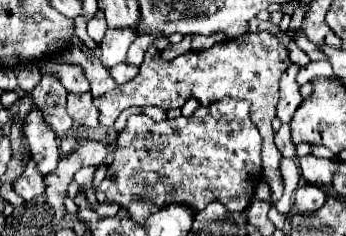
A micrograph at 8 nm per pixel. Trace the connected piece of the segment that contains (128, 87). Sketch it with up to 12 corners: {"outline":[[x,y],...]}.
{"outline":[[270,33],[162,61],[96,97],[100,125],[132,107],[246,99],[264,137],[262,175],[282,197],[272,119],[290,67]]}

